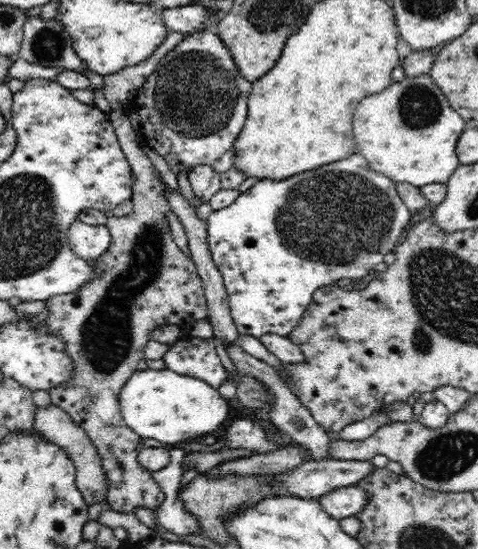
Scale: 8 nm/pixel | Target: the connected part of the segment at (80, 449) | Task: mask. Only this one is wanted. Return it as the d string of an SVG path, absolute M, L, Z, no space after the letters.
M53 404L46 408L38 408L33 431L42 439L47 439L47 441L55 443L62 451L65 451L66 455L72 460L76 470L75 484L77 490L82 494L84 501L89 506L94 505L94 503L106 501L107 479L105 478L97 449L92 445L86 432L80 429L68 414Z

